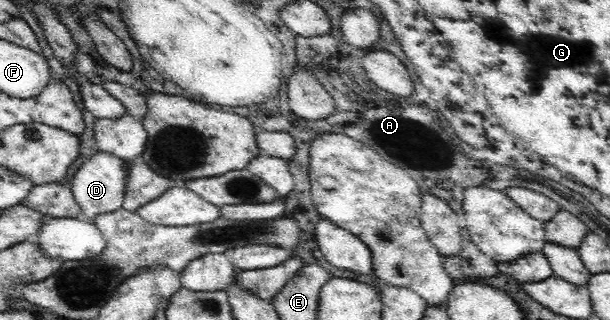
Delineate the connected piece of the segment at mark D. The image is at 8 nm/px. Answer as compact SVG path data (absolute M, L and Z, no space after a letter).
M98 150L79 167L79 170L76 170L69 185L75 195L76 203L82 210L84 219L93 221L98 214L112 213L122 207L125 200L129 165L130 161Z

